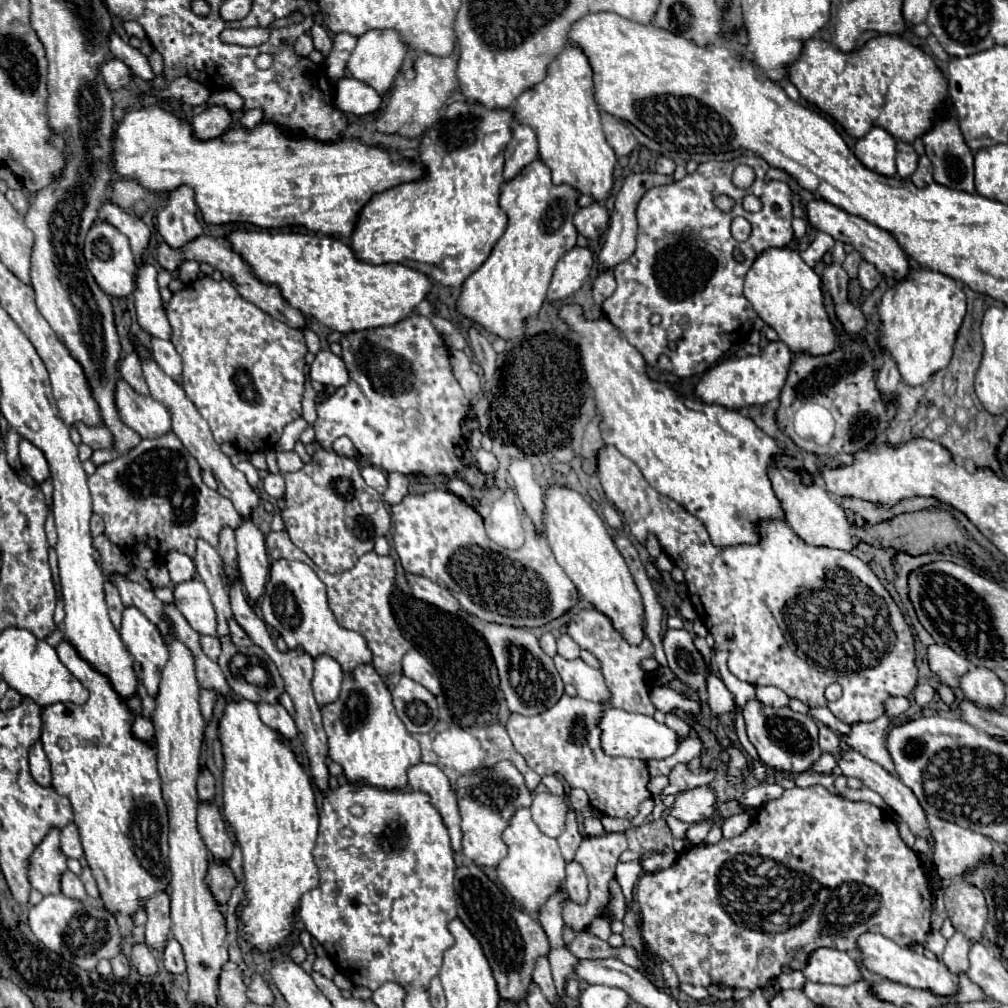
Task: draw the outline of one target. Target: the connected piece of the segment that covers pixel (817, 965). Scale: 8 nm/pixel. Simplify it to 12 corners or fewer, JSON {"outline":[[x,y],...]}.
{"outline":[[816,948],[802,972],[846,986],[862,978],[848,952]]}

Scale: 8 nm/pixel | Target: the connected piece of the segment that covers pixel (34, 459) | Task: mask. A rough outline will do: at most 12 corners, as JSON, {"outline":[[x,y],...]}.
{"outline":[[20,442],[20,460],[38,484],[50,478],[48,462],[34,444]]}

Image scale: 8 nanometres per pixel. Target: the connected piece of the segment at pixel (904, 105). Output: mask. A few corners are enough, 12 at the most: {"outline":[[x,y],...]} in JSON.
{"outline":[[896,34],[840,52],[810,38],[790,80],[862,138],[912,142],[948,98]]}

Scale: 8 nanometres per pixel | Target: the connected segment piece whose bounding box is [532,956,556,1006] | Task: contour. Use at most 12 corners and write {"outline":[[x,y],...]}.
{"outline":[[546,956],[536,958],[532,980],[548,1002],[556,1004],[556,988]]}

